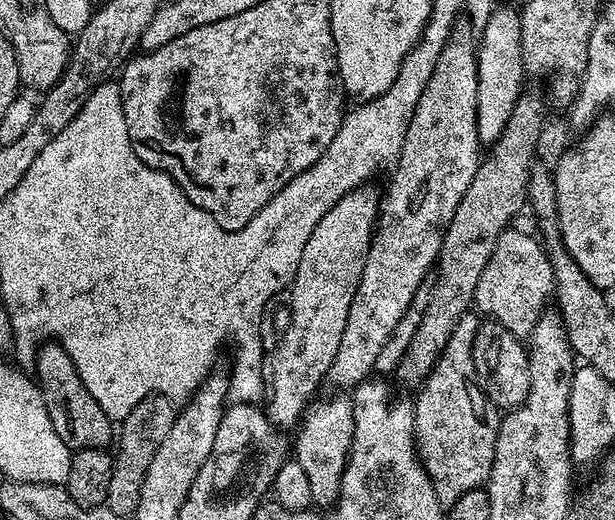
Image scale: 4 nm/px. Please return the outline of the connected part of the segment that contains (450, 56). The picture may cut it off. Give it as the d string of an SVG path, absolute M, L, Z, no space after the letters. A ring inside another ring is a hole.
M451 30L442 45L442 52L436 61L432 77L426 82L424 93L414 110L398 162L393 164L394 176L390 179L390 192L384 195L377 227L370 243L370 255L364 265L355 296L352 297L344 335L329 372L329 382L332 381L338 386L335 388L350 389L346 387L354 387L372 375L376 357L380 357L380 349L384 349L384 341L388 341L392 329L400 325L400 317L404 317L408 305L412 305L416 289L420 289L420 285L427 282L426 274L429 271L431 274L432 268L437 264L446 230L452 221L452 215L456 213L456 205L460 205L464 193L468 193L468 185L472 185L472 177L476 177L480 162L476 125L478 53L475 36L473 38L468 32L458 30Z

